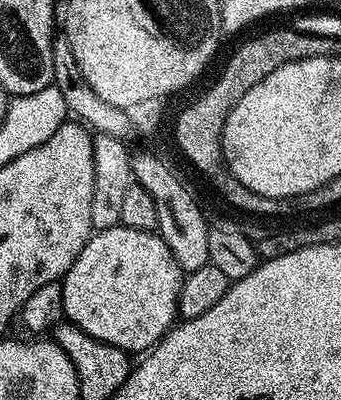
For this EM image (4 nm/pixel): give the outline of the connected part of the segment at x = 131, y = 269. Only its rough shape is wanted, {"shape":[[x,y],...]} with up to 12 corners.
{"shape":[[94,231],[64,316],[127,353],[179,318],[184,272],[154,231]]}

